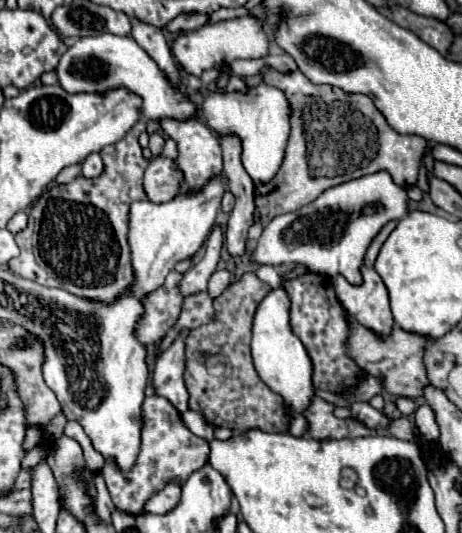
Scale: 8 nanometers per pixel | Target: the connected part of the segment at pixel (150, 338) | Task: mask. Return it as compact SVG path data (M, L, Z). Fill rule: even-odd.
M176 270L170 272L166 282L146 298L146 316L138 324L138 340L146 346L158 344L164 338L164 332L176 324L180 318L180 308L184 298L178 292L178 282L182 274Z

